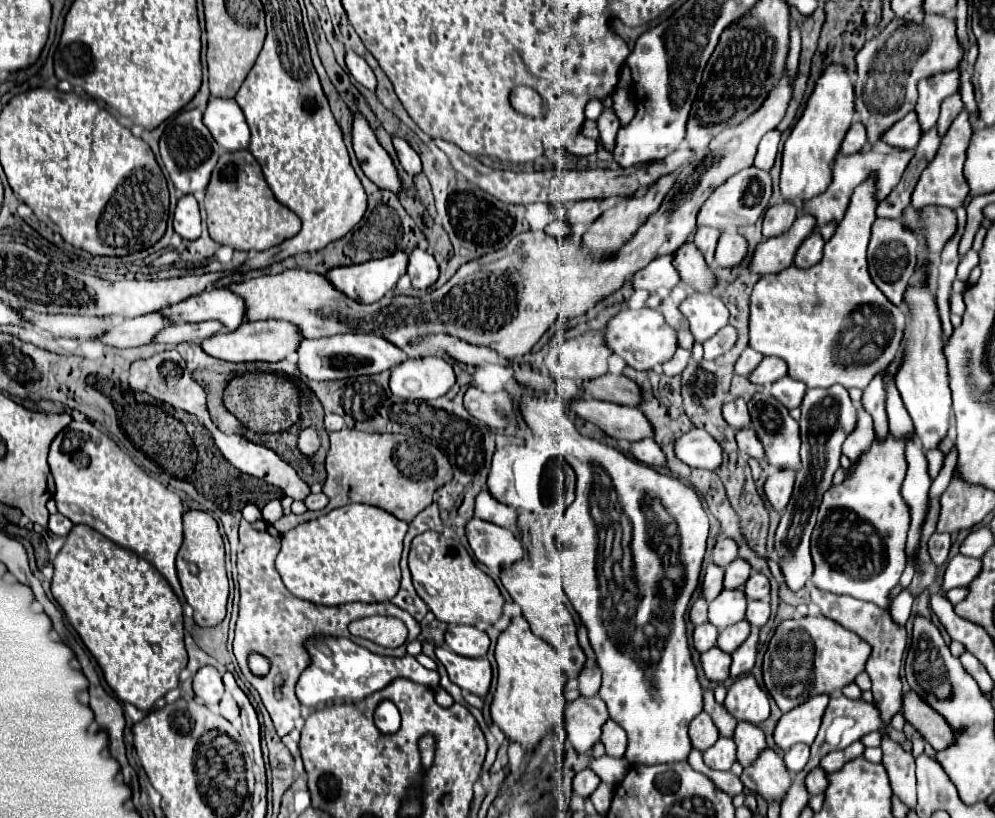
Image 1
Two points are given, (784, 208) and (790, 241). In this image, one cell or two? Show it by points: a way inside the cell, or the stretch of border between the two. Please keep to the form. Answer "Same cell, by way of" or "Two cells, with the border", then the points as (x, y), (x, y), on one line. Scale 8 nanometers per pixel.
Two cells, with the border (764, 239), (771, 239), (772, 237), (780, 236), (781, 234), (786, 233), (786, 231), (789, 231), (792, 228), (793, 222), (797, 219), (797, 216)

